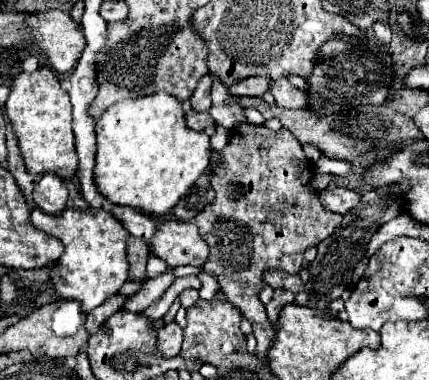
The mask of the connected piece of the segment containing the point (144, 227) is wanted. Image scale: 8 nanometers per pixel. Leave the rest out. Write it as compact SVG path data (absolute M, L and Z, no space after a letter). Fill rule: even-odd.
M111 204L111 208L107 208L107 212L117 216L117 220L125 226L125 230L129 230L131 234L137 234L139 238L145 238L147 242L153 238L155 230L157 230L157 224L149 216L141 214L139 210Z

